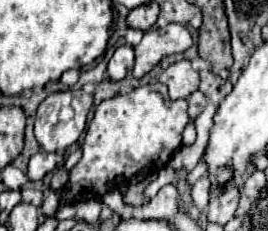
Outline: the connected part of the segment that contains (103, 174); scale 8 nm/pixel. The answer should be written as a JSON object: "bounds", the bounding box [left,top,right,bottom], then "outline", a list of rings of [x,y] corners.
{"bounds":[42,83,188,215],"outline":[[[162,83],[142,85],[126,95],[102,101],[86,129],[82,159],[70,169],[70,179],[62,193],[49,190],[42,202],[44,215],[52,215],[62,203],[102,199],[104,193],[120,187],[134,175],[160,171],[182,147],[182,131],[188,119],[186,99],[170,101]]]}

